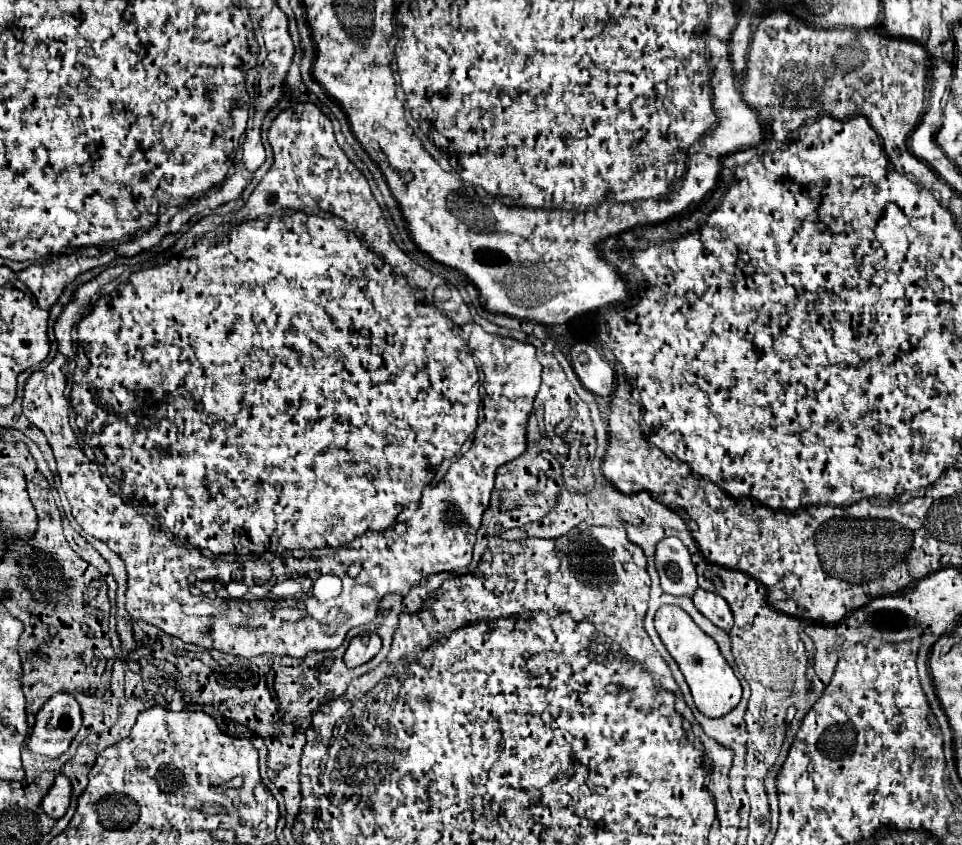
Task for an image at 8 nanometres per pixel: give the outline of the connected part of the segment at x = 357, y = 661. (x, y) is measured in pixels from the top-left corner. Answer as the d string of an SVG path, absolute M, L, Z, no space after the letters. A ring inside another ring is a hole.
M368 634L366 642L362 642L362 636L356 636L348 644L348 650L344 654L344 664L348 668L358 668L368 660L372 660L378 652L380 652L380 638L376 634Z

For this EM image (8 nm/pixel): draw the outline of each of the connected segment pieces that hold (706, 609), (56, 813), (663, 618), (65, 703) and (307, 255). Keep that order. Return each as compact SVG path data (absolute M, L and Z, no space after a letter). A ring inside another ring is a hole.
M702 588L696 590L696 594L692 596L694 600L694 606L718 628L730 632L732 626L734 626L734 620L732 620L732 612L730 612L730 606L728 602L718 596L718 594L712 594L712 592L706 592Z
M58 774L52 788L48 790L48 794L44 796L42 800L42 810L46 812L46 816L58 820L66 814L66 808L70 804L70 784L68 784L68 778Z
M678 606L660 608L654 616L654 626L656 626L656 632L658 632L660 640L664 642L666 650L678 662L678 666L686 678L686 684L690 686L696 708L708 718L720 718L720 716L728 714L740 702L742 686L740 686L734 670L726 662L726 658L720 654L716 642L710 636L706 636L694 624L694 620Z
M56 694L36 714L28 750L48 758L62 756L82 726L80 706L72 696Z
M304 102L304 104L294 104L294 106L290 106L290 108L286 108L286 110L282 110L282 112L280 112L280 114L278 114L278 116L276 116L276 118L274 118L274 120L272 120L272 124L270 124L270 130L268 130L268 142L270 142L270 146L272 146L272 152L274 152L274 162L272 162L272 168L270 168L270 170L268 170L268 174L266 174L266 176L264 176L264 178L262 178L262 180L260 180L260 182L258 182L258 186L256 186L256 188L254 188L254 192L252 192L252 194L250 194L250 198L248 198L248 202L246 202L246 204L244 204L244 208L242 208L242 210L240 210L240 216L242 216L242 218L241 218L241 217L240 217L240 216L239 216L239 217L238 217L238 224L236 224L236 226L234 226L234 229L233 229L233 228L231 228L231 226L230 226L230 224L228 224L228 223L225 223L225 224L224 224L224 225L223 225L223 229L222 229L222 232L216 232L216 234L214 234L214 236L205 236L205 235L206 235L206 234L207 234L207 233L210 233L210 232L213 232L213 231L214 231L214 230L216 230L216 229L217 229L217 228L218 228L218 227L219 227L219 226L220 226L220 225L221 225L221 224L222 224L222 223L223 223L223 222L225 222L225 221L226 221L226 220L225 220L225 218L224 218L224 217L222 217L222 216L218 216L218 215L210 215L210 216L206 216L206 217L204 217L204 218L202 218L202 219L201 219L201 220L199 220L199 221L198 221L198 222L197 222L197 223L195 223L195 224L194 224L194 225L193 225L193 226L192 226L192 227L191 227L191 228L190 228L190 230L189 230L189 231L188 231L188 232L186 232L186 233L185 233L185 234L183 234L183 235L182 235L182 236L181 236L181 237L180 237L180 238L179 238L179 239L178 239L178 240L177 240L177 242L176 242L176 244L175 244L175 245L174 245L174 246L173 246L173 247L172 247L172 248L171 248L171 249L170 249L170 250L169 250L169 251L168 251L168 253L169 253L169 255L170 255L170 256L174 256L174 254L178 254L178 256L174 256L174 258L170 258L170 260L168 260L168 262L166 262L166 264L162 264L162 266L154 266L154 268L144 268L144 270L138 270L138 272L132 272L132 274L130 274L130 276L128 276L128 280L126 280L126 282L122 282L122 284L118 284L118 286L116 286L116 288L114 288L114 290L112 290L112 292L106 292L106 294L102 294L102 296L100 296L100 298L98 298L98 300L96 300L96 302L94 302L94 304L92 304L92 300L90 300L90 298L92 298L92 294L96 294L96 292L98 292L98 288L100 288L100 286L102 286L102 284L106 284L106 282L110 282L110 280L116 280L116 278L118 278L118 276L120 276L120 272L116 272L116 268L106 268L106 270L104 270L104 272L102 272L102 274L98 274L98 276L96 276L96 278L94 278L94 280L90 280L90 282L86 282L86 284L80 284L80 286L78 286L78 290L74 290L74 294L72 294L72 300L70 300L70 302L68 302L68 304L66 304L66 306L64 306L64 310L62 310L62 314L60 314L60 316L58 316L58 320L56 320L56 324L54 324L54 334L56 334L56 340L58 340L58 354L57 354L57 355L56 355L56 356L55 356L55 358L54 358L54 359L53 359L53 360L52 360L52 361L51 361L51 362L50 362L50 363L49 363L49 364L48 364L48 365L47 365L47 366L46 366L46 368L44 368L44 370L40 370L40 372L34 372L34 374L32 374L32 376L30 376L30 378L28 378L28 382L26 382L26 388L24 388L24 400L22 400L22 412L24 412L24 416L26 416L26 418L28 418L28 420L30 420L30 422L32 422L32 424L34 424L34 426L38 426L38 428L40 428L40 430L42 430L42 432L44 432L44 436L46 436L46 438L48 438L48 444L50 444L50 448L52 448L52 452L54 452L54 458L56 458L56 464L58 464L58 476L59 476L59 477L60 477L60 482L62 482L62 490L64 490L64 492L66 492L66 496L68 496L68 502L70 502L70 508L72 508L72 516L74 516L74 520L76 520L76 522L78 522L78 524L80 524L80 526L82 526L82 530L84 530L84 532L86 532L86 534L90 534L90 536L94 536L94 538L98 538L98 540L102 540L102 542L104 542L104 544L106 544L106 546L108 546L108 548L110 548L110 550L112 550L112 552L116 552L116 554L118 554L118 556L120 556L120 558L122 558L122 560L124 560L124 566L126 566L126 574L128 574L128 588L126 588L126 594L124 594L124 596L126 596L126 610L128 610L128 612L130 612L130 616L132 616L132 618L138 618L138 620L144 620L144 622L148 622L148 624L152 624L152 626L156 626L156 628L160 628L160 630L164 630L164 632L166 632L166 634L170 634L170 636L174 636L174 638L180 638L180 640L182 640L182 642L190 642L190 644L196 644L196 646L202 646L202 648L208 648L208 650L210 650L210 648L214 648L214 650L220 650L220 652L226 652L226 654L232 654L232 656L246 656L246 658L250 658L250 656L262 656L262 654L280 654L280 656L284 656L284 654L286 654L286 656L294 656L294 658L304 658L304 656L306 656L306 654L310 654L310 652L328 652L328 650L336 650L336 648L338 648L338 646L340 646L340 644L342 644L342 642L344 642L344 638L346 638L346 634L348 634L348 630L350 630L350 628L354 628L354 626L360 626L360 624L368 624L368 622L372 622L372 620L374 620L374 618L376 618L376 614L378 614L378 604L380 604L380 600L382 600L382 598L384 598L384 596L388 596L388 594L400 594L400 596L406 596L406 594L408 594L408 592L410 592L410 590L412 590L412 588L414 588L414 586L418 586L418 584L420 584L420 580L422 580L422 578L426 578L426 576L430 576L430 574L438 574L438 572L446 572L446 570L448 570L448 572L450 572L450 570L458 570L458 568L466 568L466 566L468 566L468 564L470 564L470 560L472 560L472 548L474 548L474 542L476 542L476 532L478 532L478 528L480 528L480 520L482 520L482 514L484 514L484 510L486 510L486 508L488 508L488 502L490 502L490 492L492 492L492 488L494 488L494 474L496 474L496 468L498 468L498 466L502 466L502 464L504 464L504 462L510 462L510 460L514 460L514 458L518 458L518 456L520 456L520 454L522 454L522 452L524 452L524 450L526 450L526 426L528 426L528 418L530 418L530 412L532 412L532 402L534 402L534 398L536 398L536 394L538 394L538 390L540 390L540 374L542 374L542 364L540 364L540 362L538 362L538 358L536 358L536 348L534 348L534 346L532 346L532 344L526 344L526 342L518 342L518 340L512 340L512 338L502 338L502 336L494 336L494 334L488 334L488 332L484 332L484 330L482 330L482 328L480 328L480 326L478 326L478 324L476 324L476 322L474 322L474 320L472 320L472 316L470 316L470 312L469 312L469 309L468 309L468 307L467 307L467 305L466 305L466 304L462 304L462 301L463 301L463 299L462 299L462 297L461 297L461 295L460 295L460 293L459 293L459 291L458 291L458 290L457 290L457 289L456 289L456 288L455 288L455 287L454 287L454 286L453 286L453 285L452 285L452 284L450 284L450 283L448 283L448 282L447 282L447 281L446 281L446 280L445 280L445 279L444 279L444 278L443 278L443 277L441 277L441 276L439 276L439 275L435 275L435 274L431 274L431 272L430 272L430 271L428 271L428 270L425 270L425 269L424 269L424 268L423 268L423 267L421 267L421 266L416 266L416 264L414 264L414 262L410 262L410 260L408 260L408 258L406 258L406 254L405 254L405 253L404 253L404 252L403 252L403 251L402 251L402 250L401 250L401 249L400 249L400 248L399 248L399 247L398 247L398 246L397 246L397 245L396 245L396 242L394 242L394 240L392 240L392 236L390 236L390 230L388 230L388 226L386 226L386 218L384 218L384 214L382 214L382 210L380 210L380 206L378 206L378 202L376 202L376 200L374 200L374 196L372 196L372 192L370 192L370 186L368 186L368 182L366 182L366 178L364 178L364 174L362 174L362 172L360 172L360 170L358 170L358 168L356 168L356 166L354 166L354 164L352 164L352 162L350 162L350 158L348 158L348 156L346 156L346 154L344 154L344 152L342 152L342 148L340 148L340 146L338 146L338 144L336 144L336 138L334 138L334 130L332 130L332 122L330 122L330 118L328 118L328 116L326 116L326 114L324 114L324 112L322 112L322 110L320 110L320 108L318 108L318 106L316 106L316 104L312 104L312 102ZM188 236L196 236L196 237L195 237L195 239L197 239L197 238L199 238L199 237L202 237L202 236L204 236L204 238L200 238L200 240L196 240L196 242L194 242L194 246L190 246L190 248L186 248L186 247L187 247L187 245L186 245L186 243L187 243L187 242L188 242ZM76 322L78 322L78 350L74 350L74 344L72 344L72 338L70 338L70 330L72 330L72 326L74 326L74 324L76 324ZM74 352L76 352L76 370L74 370L74 374L72 374L72 382L74 382L74 384L72 384L72 392L70 392L70 404L72 404L72 410L74 410L74 414L76 414L76 426L78 426L78 432L80 432L80 440L82 440L82 442L84 442L84 444L86 444L86 446L90 446L90 448L92 448L92 450L94 450L94 454L96 454L96 464L98 464L98 466L102 466L102 470L104 470L104 472L106 472L106 474L108 474L108 476L110 476L110 480L112 480L112 484L116 484L116 486L118 486L118 488L120 488L120 492L122 492L122 498L124 498L124 500L126 500L126 502L128 502L128 504L130 504L130 506L126 506L126 504L124 504L124 500L120 500L120 496L112 496L112 492L108 492L108 488L104 488L104 482L102 482L102 480L100 480L100 468L96 468L96 464L92 464L92 460L88 460L88 458L86 458L86 456L84 456L84 452L82 452L82 450L80 450L80 446L78 446L78 440L76 440L76 436L74 436L74 432L72 432L72 428L70 428L70 422L68 422L68 400L66 400L66 398L64 398L64 386L66 386L66 376L64 376L64 372L63 372L63 371L62 371L62 368L63 368L63 366L64 366L64 364L66 364L66 362L70 362L70 360L72 360L72 356L74 356ZM480 406L484 406L484 422L480 422L480 428L476 428L476 426L478 426L478 408L480 408ZM474 430L476 430L476 436L474 436L474 440L472 440L472 446L470 446L470 450L468 450L468 452L466 452L466 454L464 454L464 458L460 458L460 460L456 460L456 462L454 462L454 464L452 464L452 466L450 466L450 470L448 470L448 474L446 474L446 476L444 476L444 478L442 478L442 480L440 480L440 482L438 482L438 484L436 484L436 486L432 486L432 488L426 488L426 486L428 486L428 484L432 484L432 480L434 480L434 476L436 476L436 472L438 472L438 468L440 468L440 464L442 464L442 462L444 462L444 460L450 460L450 458L454 458L454 456L456 456L456 454L458 454L458 450L460 450L460 448L462 448L462 444L464 444L464 442L466 442L466 440L468 440L468 436L470 436L470 434L474 434ZM138 512L140 512L140 514L142 514L142 516L144 516L144 518L146 518L146 520L148 520L148 522L150 522L150 524L154 524L154 526L158 526L158 528L162 528L162 530L168 530L168 532L170 532L170 534L172 534L172 536L174 536L174 538L176 538L176 540L178 540L178 542L182 542L182 544L184 544L184 546L186 546L186 548L200 548L200 550L204 550L204 548L208 548L208 550L210 550L210 552L212 552L212 554L216 554L216 556L220 556L220 554L252 554L252 556L260 556L260 554L264 554L264 552L272 552L272 554L276 554L276 556L282 556L282 554L284 554L284 552L290 552L290 550L316 550L316 548L328 548L328 546L330 546L330 548L340 548L340 550L338 550L338 558L337 558L337 557L336 557L336 558L335 558L335 557L334 557L334 556L331 556L331 557L328 557L328 556L324 556L324 557L327 557L327 558L326 558L326 559L325 559L325 560L310 560L310 558L304 558L304 559L307 559L307 563L305 563L305 568L306 568L306 564L307 564L307 569L306 569L306 571L307 571L307 572L314 572L314 569L319 569L319 578L320 578L320 576L338 576L338 578L340 578L340 580L342 580L342 592L340 592L340 596L338 596L338 598L332 598L332 600L326 600L326 602L324 602L324 604L320 604L320 602L316 602L316 600L304 600L304 610L300 610L300 608L290 608L290 606L288 606L288 604L280 604L280 602L272 602L272 600L270 600L270 604L266 604L266 602L264 602L264 604L262 604L262 606L270 606L270 608L266 608L266 610L264 610L264 612L260 612L260 614L256 614L256 612L254 612L254 610L250 610L250 606L248 606L248 610L246 610L246 612L248 612L248 614L244 614L244 608L240 608L240 602L238 602L238 600L222 600L222 598L210 598L210 596L200 596L200 594L198 594L198 598L194 598L194 594L196 594L196 592L194 592L194 586L190 586L190 582L188 582L188 568L186 568L186 566L188 566L188 564L190 564L190 562L188 562L188 556L200 556L200 554L198 554L198 552L184 552L184 548L180 548L180 544L172 544L172 540L168 540L168 536L164 536L164 532L160 532L160 530L158 530L158 528L148 528L148 524L144 524L144 518L142 518L142 516L140 516L140 514L138 514ZM366 530L384 530L384 532L368 532L368 534L366 534L366 536L364 536L364 538L360 538L360 548L342 548L342 546L348 546L348 544L350 544L350 542L352 542L352 540L354 540L354 538L358 538L358 536L362 536L362 534L364 534L364 532L366 532ZM354 564L356 564L356 566L358 566L358 568L360 568L360 572L358 572L358 574L356 574L356 576L354 576L354 578L352 578L352 576L348 576L348 568L350 568L350 566L354 566Z

